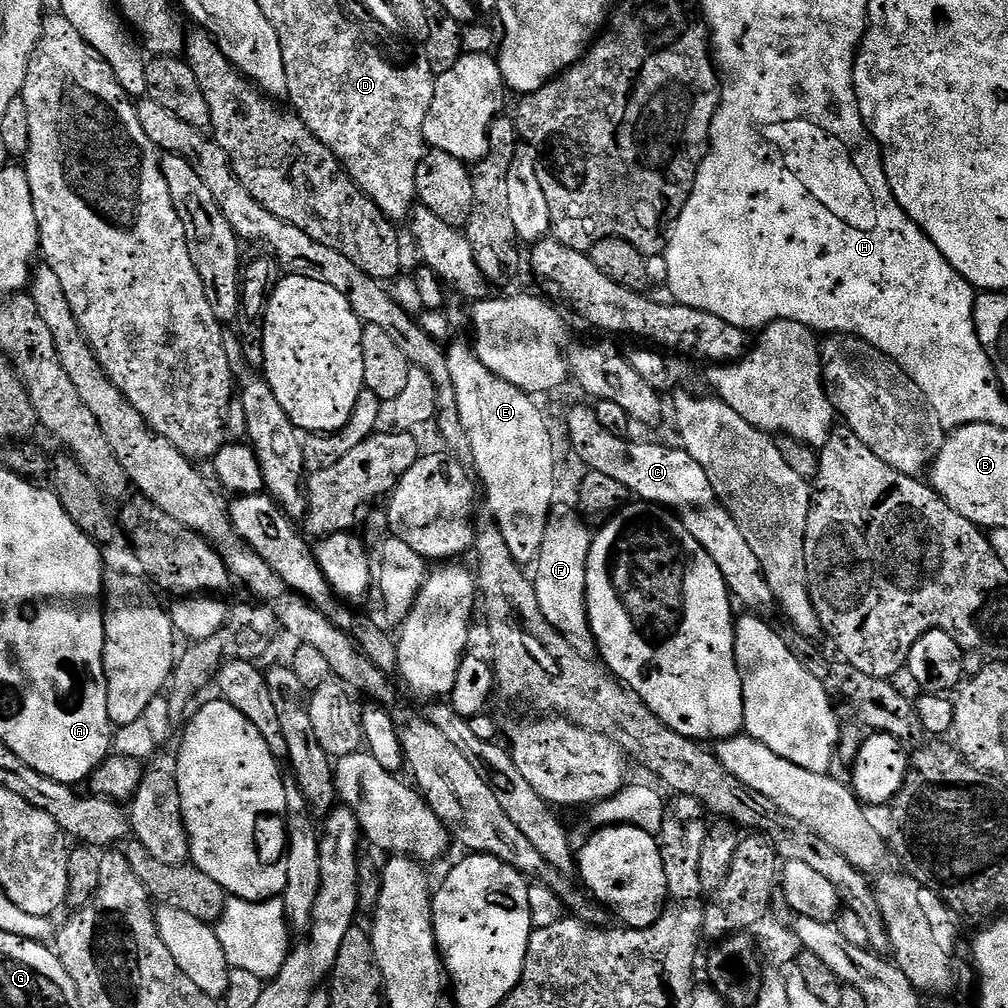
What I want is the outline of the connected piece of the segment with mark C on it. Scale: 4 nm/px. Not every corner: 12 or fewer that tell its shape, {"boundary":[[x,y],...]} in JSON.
{"boundary":[[568,416],[584,468],[675,512],[745,609],[773,607],[770,582],[683,447],[639,444]]}

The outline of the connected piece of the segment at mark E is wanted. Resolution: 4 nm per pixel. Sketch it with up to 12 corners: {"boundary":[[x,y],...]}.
{"boundary":[[447,345],[487,511],[521,566],[557,499],[529,393]]}

